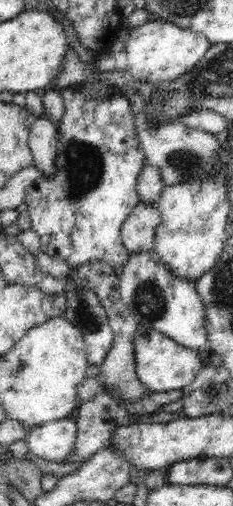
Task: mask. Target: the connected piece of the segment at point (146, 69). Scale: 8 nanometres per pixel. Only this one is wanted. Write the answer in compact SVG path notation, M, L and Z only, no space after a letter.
M152 18L130 30L126 40L126 69L135 77L147 83L162 83L175 80L189 72L209 50L212 44L201 33L181 28L168 20Z

